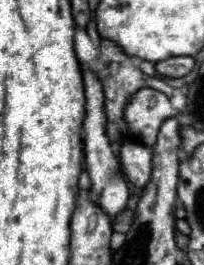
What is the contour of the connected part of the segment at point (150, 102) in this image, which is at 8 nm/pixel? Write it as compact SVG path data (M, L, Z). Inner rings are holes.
M141 88L125 106L127 138L145 146L153 146L163 120L175 116L169 98L153 88Z

